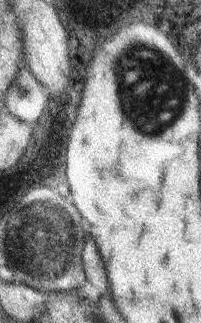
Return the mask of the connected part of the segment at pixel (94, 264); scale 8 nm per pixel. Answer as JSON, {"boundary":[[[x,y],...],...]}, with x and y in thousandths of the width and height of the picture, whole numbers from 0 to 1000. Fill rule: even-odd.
{"boundary":[[[428,718],[423,759],[408,777],[408,811],[428,870],[502,901],[507,923],[552,920],[547,870],[532,858],[517,808],[502,802],[473,743],[438,718]]]}

